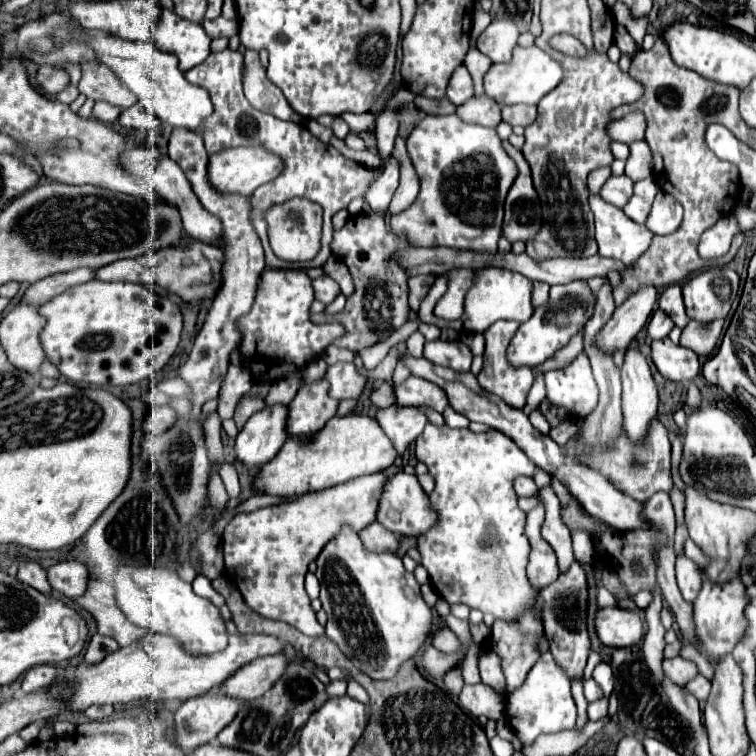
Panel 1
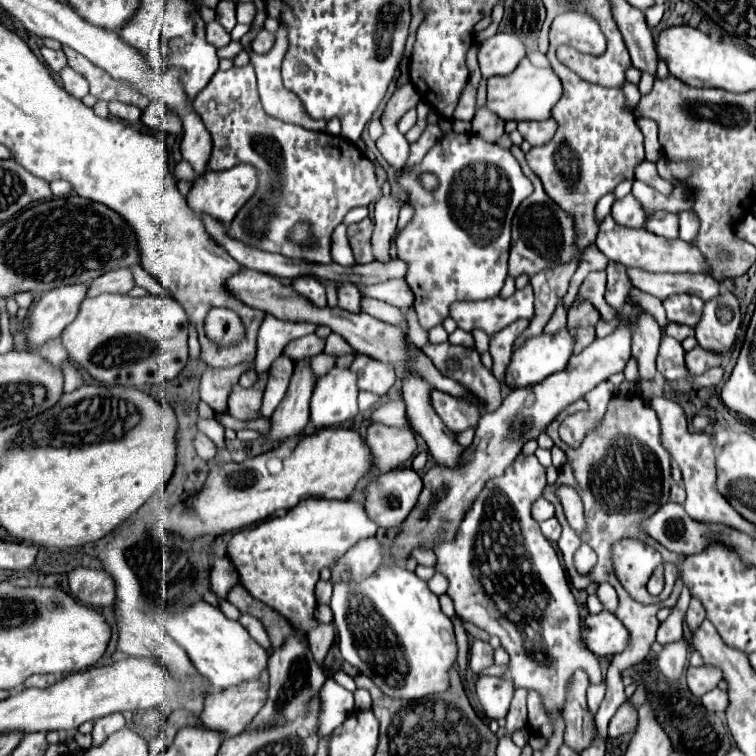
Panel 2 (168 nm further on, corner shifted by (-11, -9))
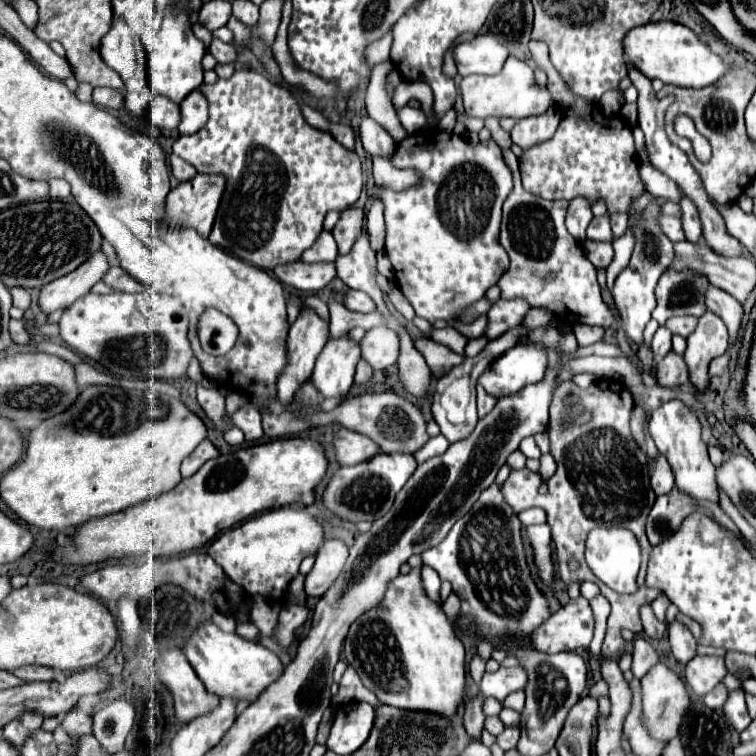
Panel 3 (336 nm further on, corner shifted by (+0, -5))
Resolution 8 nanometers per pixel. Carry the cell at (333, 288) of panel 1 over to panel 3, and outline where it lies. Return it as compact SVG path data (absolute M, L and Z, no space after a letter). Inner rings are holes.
M347 289L345 297L343 297L343 305L349 311L357 311L357 313L371 313L375 309L375 303L369 299L369 295L355 291L355 289Z

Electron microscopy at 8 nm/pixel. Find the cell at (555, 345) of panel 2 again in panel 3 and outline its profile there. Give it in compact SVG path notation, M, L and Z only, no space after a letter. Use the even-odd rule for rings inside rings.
M527 341L493 361L493 367L481 375L479 383L495 397L511 395L529 383L541 381L545 369L547 351L541 345Z

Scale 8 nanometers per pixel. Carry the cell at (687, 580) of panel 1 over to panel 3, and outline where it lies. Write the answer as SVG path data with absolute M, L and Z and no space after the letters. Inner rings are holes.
M677 619L673 623L669 623L669 643L671 643L671 651L673 651L675 659L681 661L683 665L695 657L697 641L693 639L691 631Z

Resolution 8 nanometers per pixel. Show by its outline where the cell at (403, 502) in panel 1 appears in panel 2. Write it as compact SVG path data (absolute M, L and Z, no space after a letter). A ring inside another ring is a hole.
M410 467L380 473L366 485L364 509L368 517L384 529L396 529L408 517L422 491L420 475Z

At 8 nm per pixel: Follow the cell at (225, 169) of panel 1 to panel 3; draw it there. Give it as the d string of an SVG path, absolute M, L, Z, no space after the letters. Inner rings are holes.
M207 173L207 175L195 175L189 181L179 183L175 189L169 191L167 195L167 225L179 225L179 227L193 227L199 231L199 235L209 235L221 197L225 191L225 175L217 173Z

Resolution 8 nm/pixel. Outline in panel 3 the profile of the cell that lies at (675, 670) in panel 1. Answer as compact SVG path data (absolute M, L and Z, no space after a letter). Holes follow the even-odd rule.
M693 657L685 665L685 681L695 695L705 695L725 677L723 657Z

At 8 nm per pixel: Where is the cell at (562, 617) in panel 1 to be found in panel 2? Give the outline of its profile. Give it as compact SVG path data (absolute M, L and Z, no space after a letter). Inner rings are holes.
M578 671L572 677L572 685L568 691L566 707L564 707L564 721L566 721L566 733L564 743L572 747L572 751L582 753L588 743L592 743L598 737L594 715L588 711L586 705L586 689L588 689L588 677L584 671Z

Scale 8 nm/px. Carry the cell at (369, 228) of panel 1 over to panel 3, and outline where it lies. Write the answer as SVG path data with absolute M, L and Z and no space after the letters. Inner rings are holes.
M349 207L341 213L339 223L331 231L341 255L347 255L351 251L351 245L363 227L363 219L365 219L365 211L357 209L357 207Z

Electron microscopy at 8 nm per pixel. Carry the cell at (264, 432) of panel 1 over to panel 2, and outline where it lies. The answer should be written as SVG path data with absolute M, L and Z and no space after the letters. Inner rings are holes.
M310 357L298 359L294 363L294 375L290 387L272 415L272 429L268 437L272 441L284 441L288 437L300 435L310 419L310 395L316 383L316 375L310 367Z

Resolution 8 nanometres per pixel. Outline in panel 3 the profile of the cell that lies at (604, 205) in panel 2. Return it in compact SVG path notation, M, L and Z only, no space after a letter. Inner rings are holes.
M575 197L569 203L569 211L567 211L567 229L571 231L571 235L583 243L585 241L585 229L591 223L593 213L591 213L591 201L587 197Z

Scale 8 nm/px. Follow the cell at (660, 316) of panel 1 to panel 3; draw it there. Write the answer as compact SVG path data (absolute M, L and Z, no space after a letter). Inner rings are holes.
M673 317L665 323L665 327L673 333L673 335L681 335L681 337L687 337L697 325L697 319L693 317Z

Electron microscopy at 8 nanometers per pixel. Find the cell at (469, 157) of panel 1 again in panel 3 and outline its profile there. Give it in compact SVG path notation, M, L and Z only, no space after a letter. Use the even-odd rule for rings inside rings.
M441 129L421 131L405 137L393 155L393 165L399 169L413 167L421 171L421 185L407 191L389 191L387 187L375 187L373 195L385 205L387 241L385 251L395 269L397 287L403 291L415 313L429 323L437 319L451 321L457 307L479 301L489 287L493 287L509 267L509 257L499 243L501 205L513 189L511 169L505 165L499 145L489 139L485 143L469 143L461 135Z

